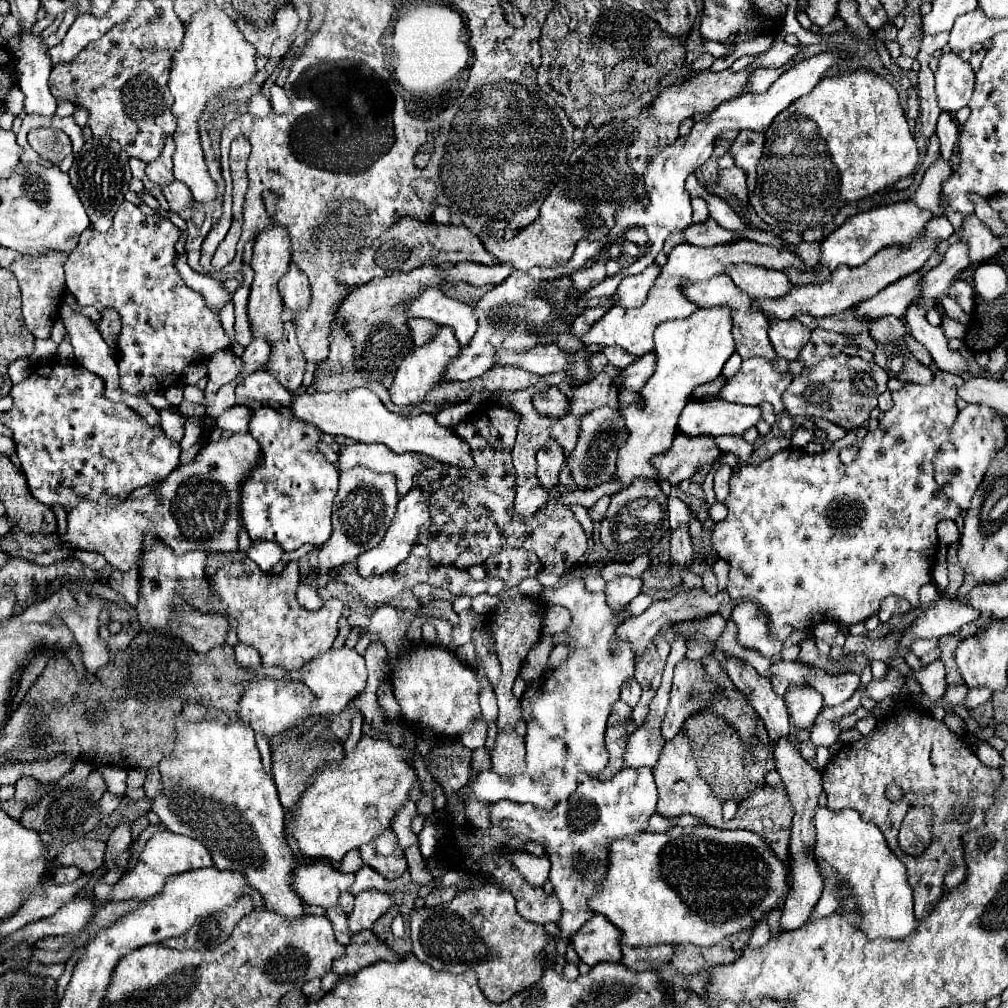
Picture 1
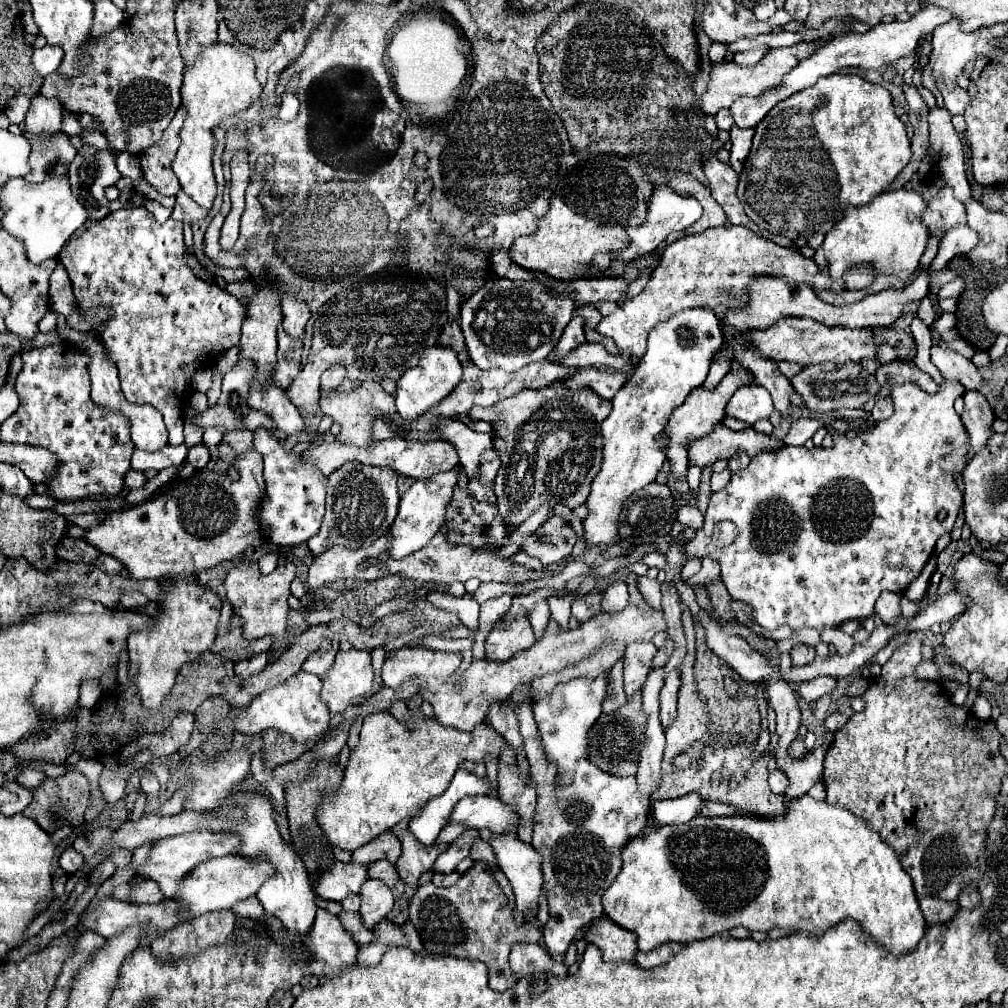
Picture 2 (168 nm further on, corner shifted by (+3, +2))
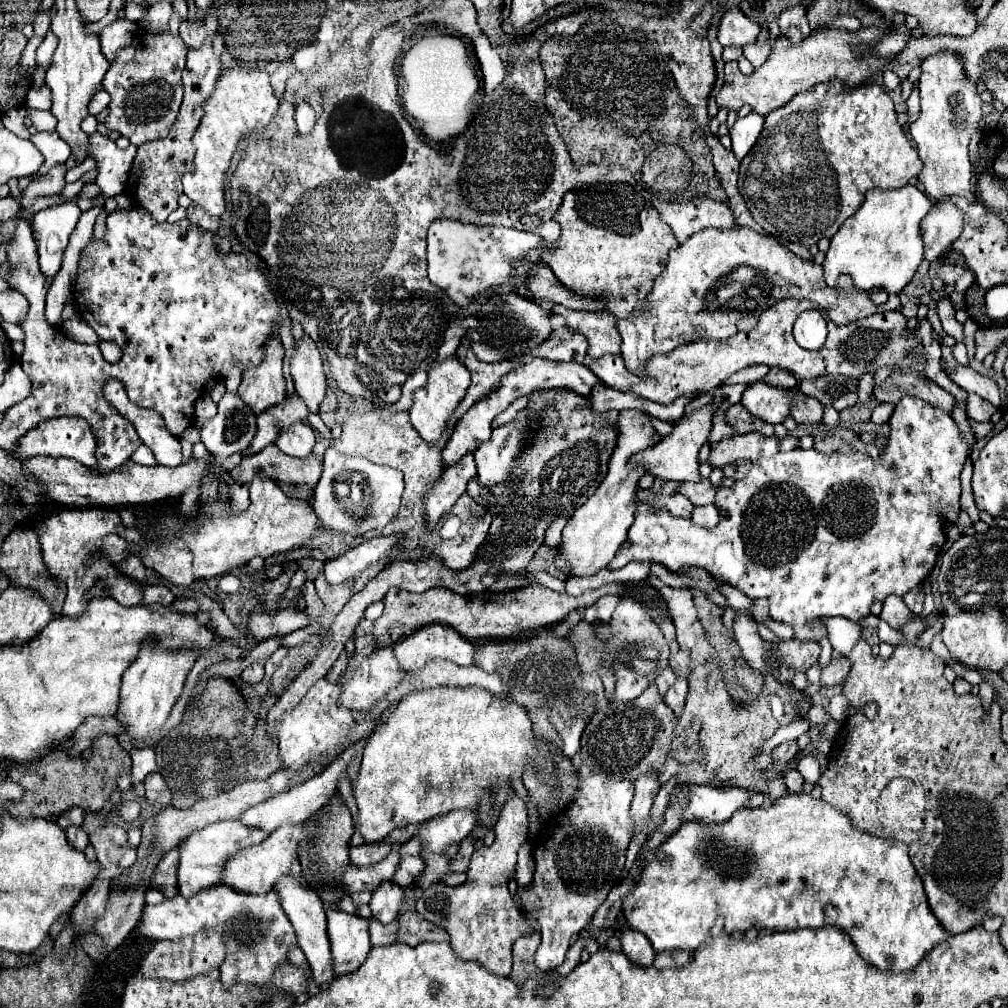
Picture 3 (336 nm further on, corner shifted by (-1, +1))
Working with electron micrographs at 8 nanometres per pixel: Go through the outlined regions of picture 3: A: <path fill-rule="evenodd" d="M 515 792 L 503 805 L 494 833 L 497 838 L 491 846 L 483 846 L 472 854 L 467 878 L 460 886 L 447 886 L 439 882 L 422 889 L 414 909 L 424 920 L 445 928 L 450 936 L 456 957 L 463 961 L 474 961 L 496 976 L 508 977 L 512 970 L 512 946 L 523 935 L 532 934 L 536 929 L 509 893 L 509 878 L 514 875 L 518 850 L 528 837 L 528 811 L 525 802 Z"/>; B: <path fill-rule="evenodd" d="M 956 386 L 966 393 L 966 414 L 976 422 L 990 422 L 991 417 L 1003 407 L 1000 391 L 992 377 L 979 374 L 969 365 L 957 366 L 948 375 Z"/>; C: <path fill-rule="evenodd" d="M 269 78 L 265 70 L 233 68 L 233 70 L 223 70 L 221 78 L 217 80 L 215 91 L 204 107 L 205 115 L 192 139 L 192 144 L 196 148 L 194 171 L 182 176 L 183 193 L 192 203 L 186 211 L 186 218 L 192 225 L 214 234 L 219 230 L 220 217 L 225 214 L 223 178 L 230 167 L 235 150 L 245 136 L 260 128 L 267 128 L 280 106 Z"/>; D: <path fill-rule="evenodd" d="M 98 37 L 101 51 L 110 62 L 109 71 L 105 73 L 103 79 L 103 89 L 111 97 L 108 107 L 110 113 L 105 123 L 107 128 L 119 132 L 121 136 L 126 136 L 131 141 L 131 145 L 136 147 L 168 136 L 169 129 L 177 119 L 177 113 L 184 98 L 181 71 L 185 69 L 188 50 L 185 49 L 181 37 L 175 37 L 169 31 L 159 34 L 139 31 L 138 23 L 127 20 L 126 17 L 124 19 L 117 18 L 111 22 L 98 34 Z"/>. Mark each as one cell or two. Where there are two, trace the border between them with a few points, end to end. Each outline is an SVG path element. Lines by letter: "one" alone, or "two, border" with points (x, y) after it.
A: one
B: two, border (968, 393), (972, 392), (986, 399), (998, 409)
C: two, border (192, 205), (199, 205), (212, 215), (219, 217)
D: two, border (139, 31), (130, 43), (116, 54), (111, 63)

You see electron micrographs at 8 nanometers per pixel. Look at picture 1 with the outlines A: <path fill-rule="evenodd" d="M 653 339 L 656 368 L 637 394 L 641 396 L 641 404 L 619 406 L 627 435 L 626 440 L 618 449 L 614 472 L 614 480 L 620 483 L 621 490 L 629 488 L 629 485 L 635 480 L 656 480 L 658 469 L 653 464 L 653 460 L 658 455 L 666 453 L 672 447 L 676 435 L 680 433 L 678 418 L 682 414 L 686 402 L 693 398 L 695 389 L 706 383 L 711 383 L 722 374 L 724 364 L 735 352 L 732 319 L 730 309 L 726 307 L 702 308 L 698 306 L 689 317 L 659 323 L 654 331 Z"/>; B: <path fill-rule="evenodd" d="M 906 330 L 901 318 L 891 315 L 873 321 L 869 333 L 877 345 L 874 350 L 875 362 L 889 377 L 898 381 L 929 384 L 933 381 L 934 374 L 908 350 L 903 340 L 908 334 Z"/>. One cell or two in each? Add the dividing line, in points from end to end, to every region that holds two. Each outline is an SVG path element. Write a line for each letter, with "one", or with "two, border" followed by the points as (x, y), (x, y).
A: one
B: one

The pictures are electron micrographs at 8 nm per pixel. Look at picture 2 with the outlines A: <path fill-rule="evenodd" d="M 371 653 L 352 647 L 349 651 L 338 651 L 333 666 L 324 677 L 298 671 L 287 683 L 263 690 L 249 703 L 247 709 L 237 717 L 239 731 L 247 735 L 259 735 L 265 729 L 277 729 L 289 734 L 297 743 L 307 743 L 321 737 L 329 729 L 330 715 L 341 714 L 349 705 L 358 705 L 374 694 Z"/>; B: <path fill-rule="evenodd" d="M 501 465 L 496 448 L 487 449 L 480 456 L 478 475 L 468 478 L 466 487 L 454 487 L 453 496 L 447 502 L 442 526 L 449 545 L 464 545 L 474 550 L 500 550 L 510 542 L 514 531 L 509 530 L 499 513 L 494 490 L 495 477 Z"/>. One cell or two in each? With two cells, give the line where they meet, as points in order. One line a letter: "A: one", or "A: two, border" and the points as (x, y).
A: two, border (320, 678), (319, 697), (330, 714)
B: one

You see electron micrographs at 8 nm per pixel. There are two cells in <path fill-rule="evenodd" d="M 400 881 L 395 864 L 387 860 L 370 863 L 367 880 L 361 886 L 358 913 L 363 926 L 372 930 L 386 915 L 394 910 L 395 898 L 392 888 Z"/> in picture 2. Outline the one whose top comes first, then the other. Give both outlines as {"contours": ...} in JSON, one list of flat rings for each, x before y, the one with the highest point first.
{"contours":[[[379,860,375,861,375,863,370,863,367,869,367,878,380,879,385,882,389,888,395,887,396,883,400,881,395,864,391,864,387,860]],[[368,879,361,886,358,913,363,926,372,930,386,915,394,910,395,898,392,888,380,879]]]}

